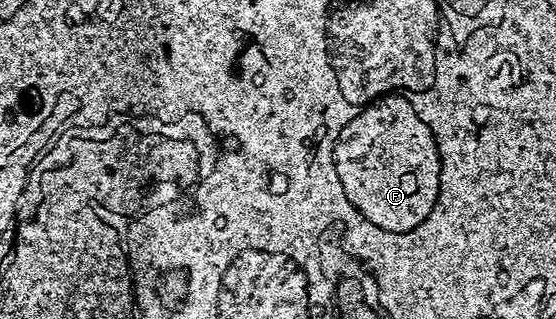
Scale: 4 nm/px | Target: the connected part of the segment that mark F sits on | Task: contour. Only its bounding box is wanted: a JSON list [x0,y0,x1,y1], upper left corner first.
[329,81,441,237]

